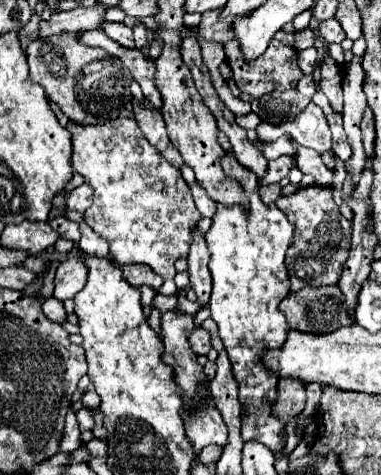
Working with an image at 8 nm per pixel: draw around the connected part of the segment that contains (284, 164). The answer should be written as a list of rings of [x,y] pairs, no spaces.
[[[280,156],[278,160],[270,160],[270,162],[268,162],[268,170],[266,170],[266,174],[264,174],[264,178],[262,178],[260,182],[262,182],[262,184],[280,182],[282,178],[288,176],[292,164],[294,164],[294,156]]]

